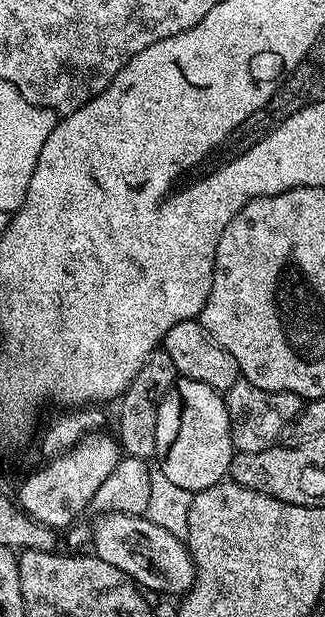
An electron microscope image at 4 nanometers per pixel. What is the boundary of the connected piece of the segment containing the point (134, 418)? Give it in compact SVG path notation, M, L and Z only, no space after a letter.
M161 347L151 354L147 363L143 363L143 367L139 367L135 379L131 379L131 383L119 398L121 410L117 413L115 437L124 456L148 462L152 462L156 458L155 419L159 415L159 403L173 388L178 377L175 363L171 363L171 355L167 355L164 348Z

